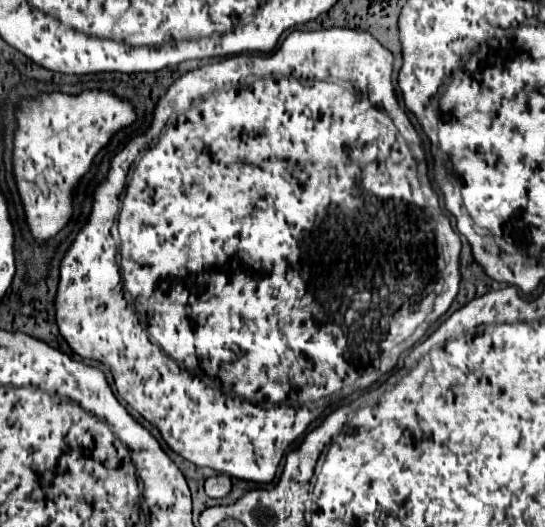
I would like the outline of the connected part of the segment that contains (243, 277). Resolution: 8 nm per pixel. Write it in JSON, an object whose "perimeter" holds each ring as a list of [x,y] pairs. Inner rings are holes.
{"perimeter":[[[330,28],[318,32],[294,30],[272,54],[266,56],[240,54],[208,64],[200,70],[188,72],[170,86],[166,96],[162,96],[156,112],[153,112],[153,121],[147,131],[132,137],[126,148],[112,158],[112,168],[108,178],[96,188],[90,220],[78,232],[74,244],[70,246],[60,266],[56,322],[60,334],[70,344],[70,348],[84,358],[104,364],[112,372],[116,390],[126,400],[126,404],[132,406],[144,420],[154,424],[162,440],[184,460],[196,466],[208,466],[212,470],[242,480],[272,482],[288,446],[300,434],[306,432],[310,422],[314,422],[324,412],[330,398],[336,394],[348,396],[358,388],[364,390],[370,384],[374,384],[382,374],[392,372],[398,364],[404,342],[408,340],[410,334],[414,334],[414,330],[418,330],[418,326],[422,326],[422,322],[426,322],[426,318],[434,310],[436,300],[442,300],[442,314],[444,314],[450,308],[452,300],[456,298],[458,284],[460,284],[460,238],[452,230],[448,218],[442,216],[440,208],[426,206],[426,198],[422,194],[416,174],[418,162],[412,150],[406,146],[410,140],[418,142],[412,124],[392,122],[392,118],[386,116],[398,108],[390,102],[396,100],[392,88],[392,66],[394,66],[392,52],[380,46],[378,40],[372,38],[368,32]],[[139,160],[126,186],[126,176]],[[124,188],[126,188],[126,196],[122,200],[122,210],[120,210],[120,196]],[[116,218],[122,238],[122,280],[126,282],[124,284],[126,292],[134,304],[128,304],[118,272],[118,250],[114,248],[112,232],[110,232]],[[348,272],[350,272],[350,336],[348,336],[348,322],[346,322]]]}

